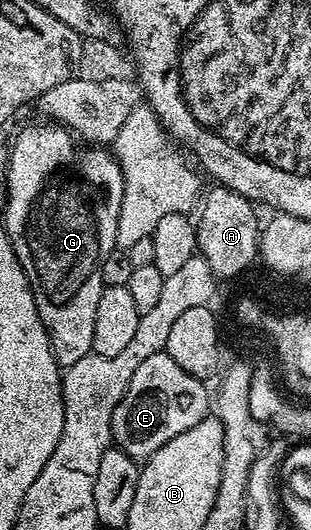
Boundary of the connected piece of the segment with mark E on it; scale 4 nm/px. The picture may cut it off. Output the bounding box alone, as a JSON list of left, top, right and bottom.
[111,353,209,460]

